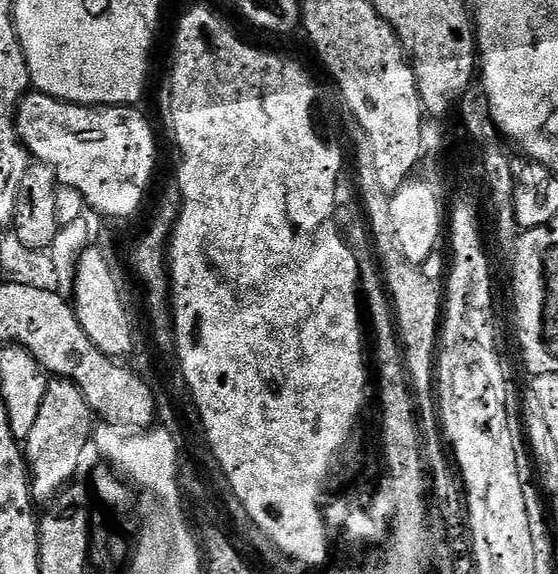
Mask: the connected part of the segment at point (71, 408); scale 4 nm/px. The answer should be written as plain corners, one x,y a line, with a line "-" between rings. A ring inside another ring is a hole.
56,377
48,381
45,400
41,400
41,412
37,412
37,421
25,440
27,464
31,471
31,497
36,503
50,503
58,499
62,490
72,485
74,478
71,477
78,472
87,442
89,446
93,438
91,418
92,408
77,384

